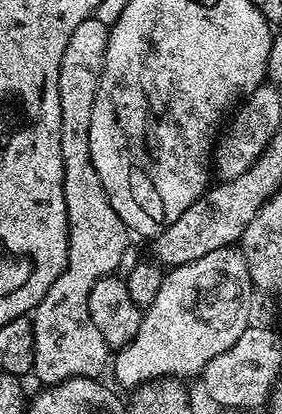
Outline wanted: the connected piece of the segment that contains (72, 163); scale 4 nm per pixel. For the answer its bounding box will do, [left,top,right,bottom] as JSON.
[31,17,131,384]

